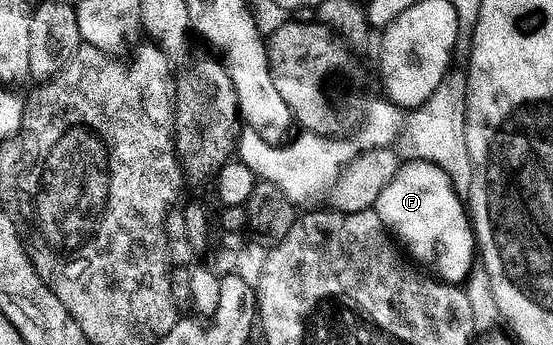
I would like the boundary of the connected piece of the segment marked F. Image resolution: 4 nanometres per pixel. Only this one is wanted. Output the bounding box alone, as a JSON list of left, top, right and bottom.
[373,162,477,285]

